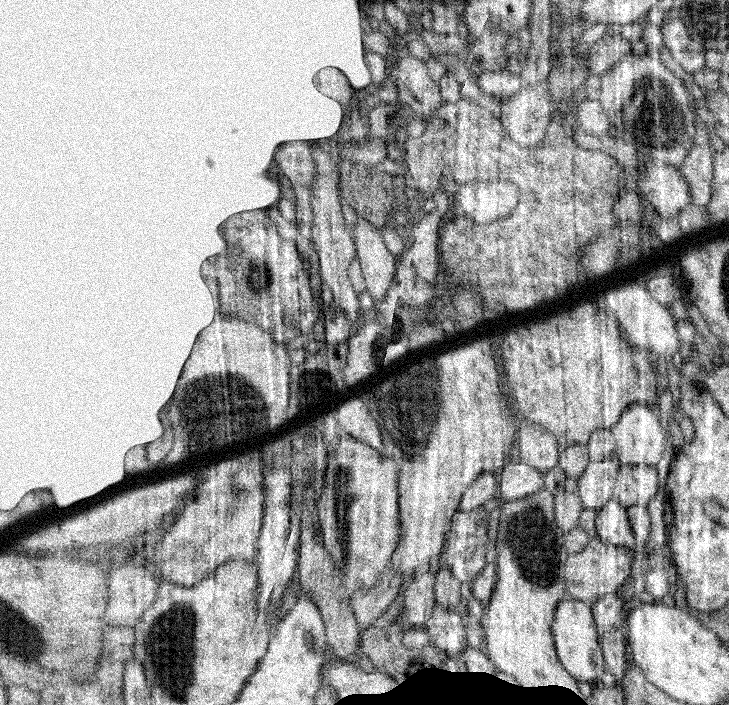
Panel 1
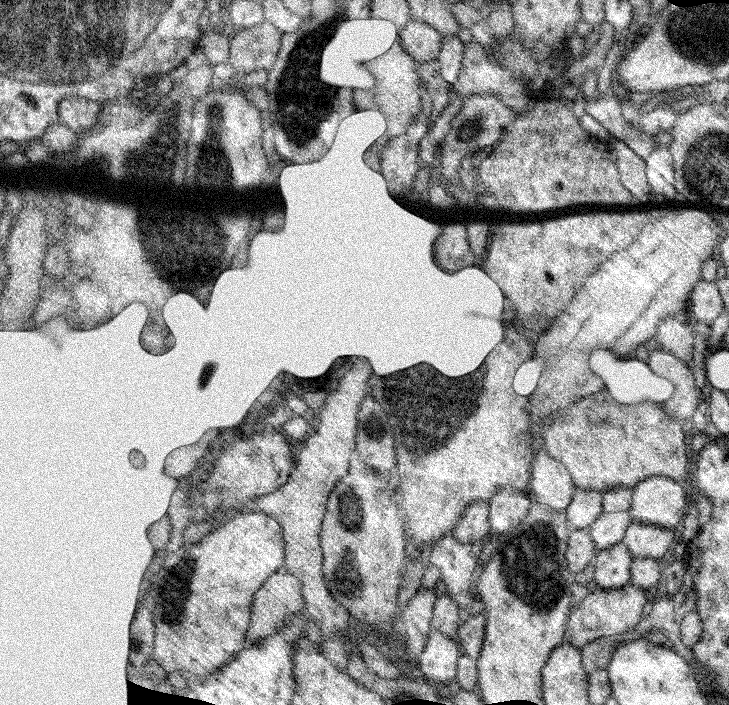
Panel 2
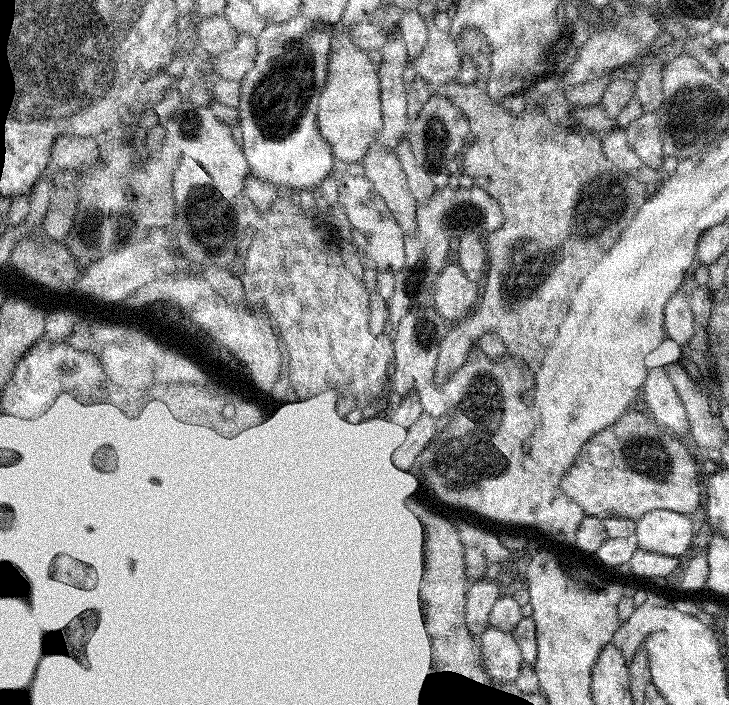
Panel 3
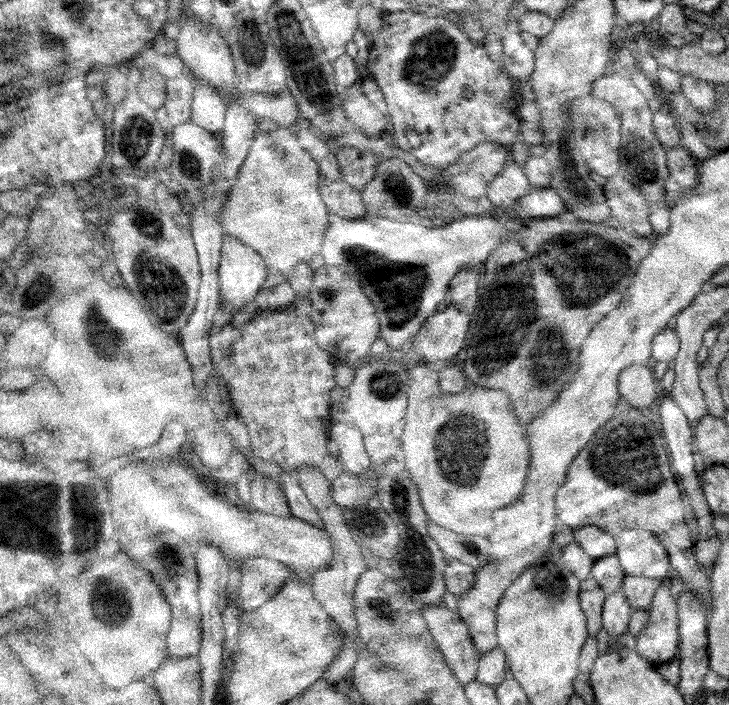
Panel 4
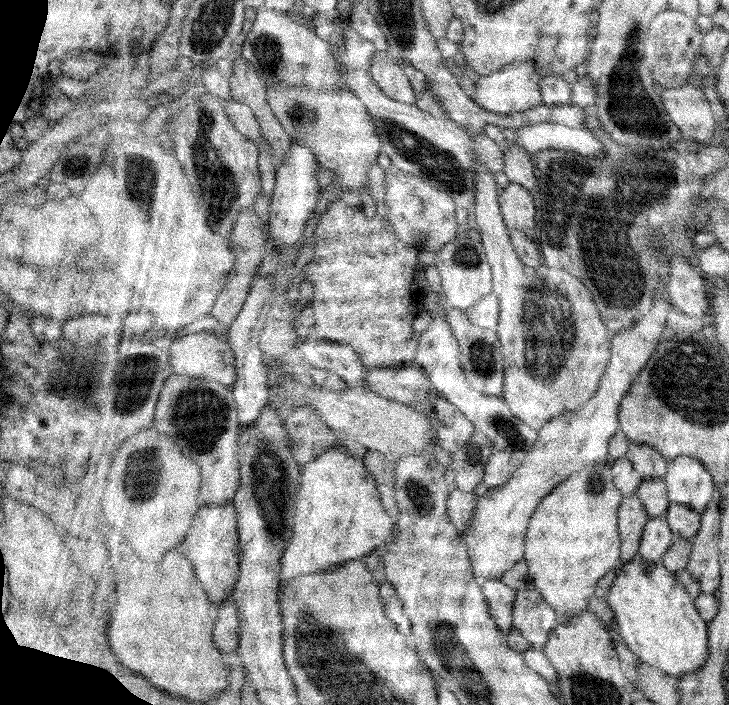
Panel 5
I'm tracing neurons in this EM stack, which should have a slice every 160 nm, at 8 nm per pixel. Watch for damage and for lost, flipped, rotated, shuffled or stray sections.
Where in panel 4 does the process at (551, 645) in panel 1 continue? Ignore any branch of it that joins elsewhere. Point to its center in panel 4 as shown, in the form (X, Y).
(542, 627)

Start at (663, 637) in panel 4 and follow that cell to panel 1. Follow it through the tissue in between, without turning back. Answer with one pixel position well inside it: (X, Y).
(601, 569)

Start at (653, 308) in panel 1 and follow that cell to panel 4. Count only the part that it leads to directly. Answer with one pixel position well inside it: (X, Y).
(637, 384)

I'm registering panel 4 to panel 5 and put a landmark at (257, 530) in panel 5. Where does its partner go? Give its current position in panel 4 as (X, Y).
(226, 668)

